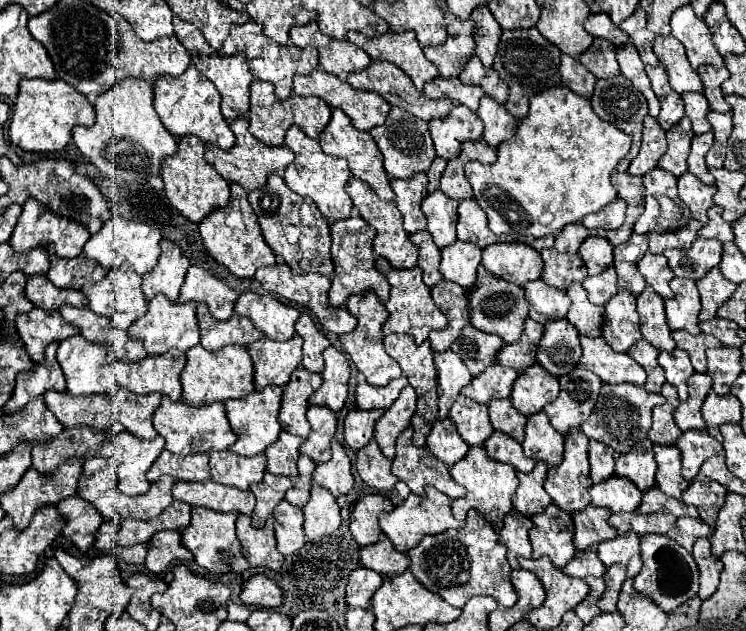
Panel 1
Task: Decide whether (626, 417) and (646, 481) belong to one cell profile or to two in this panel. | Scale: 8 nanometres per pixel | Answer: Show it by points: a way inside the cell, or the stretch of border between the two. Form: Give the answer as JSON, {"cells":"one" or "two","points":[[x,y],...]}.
{"cells":"two","points":[[617,455],[625,454],[629,451],[632,451],[633,447],[637,446],[637,443],[640,443],[643,439],[648,438]]}

